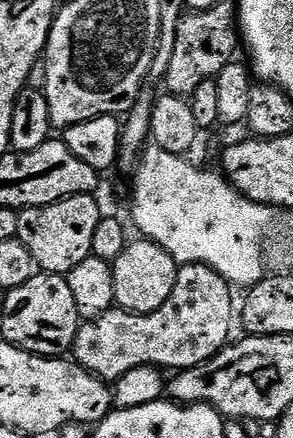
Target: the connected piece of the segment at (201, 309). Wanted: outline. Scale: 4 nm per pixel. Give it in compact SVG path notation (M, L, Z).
M179 265L174 290L170 298L166 298L166 303L158 306L158 310L145 316L113 310L102 314L96 320L81 323L71 355L75 363L81 364L87 372L92 372L98 379L109 382L118 381L124 374L140 366L154 366L161 370L193 368L202 362L213 360L229 343L228 335L232 332L232 292L234 292L233 285L210 266Z

